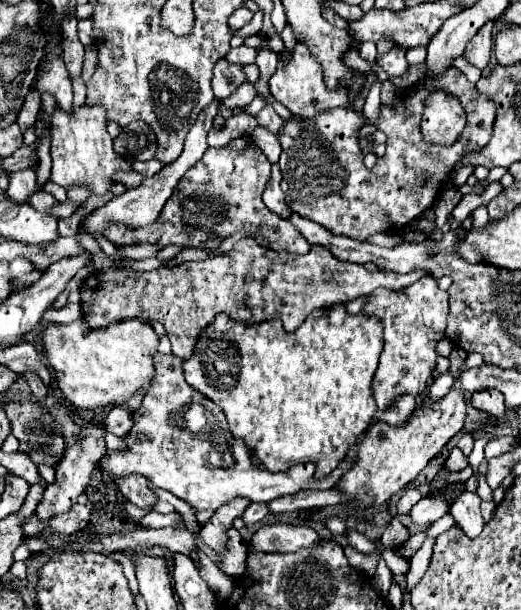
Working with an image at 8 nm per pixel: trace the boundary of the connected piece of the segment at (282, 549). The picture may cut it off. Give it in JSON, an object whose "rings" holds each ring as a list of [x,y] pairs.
{"rings":[[[277,523],[261,527],[249,545],[265,553],[295,553],[299,549],[313,549],[319,541],[321,537],[309,525]]]}

